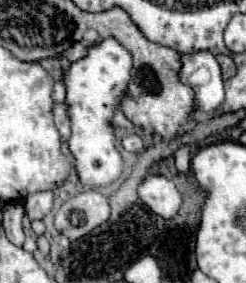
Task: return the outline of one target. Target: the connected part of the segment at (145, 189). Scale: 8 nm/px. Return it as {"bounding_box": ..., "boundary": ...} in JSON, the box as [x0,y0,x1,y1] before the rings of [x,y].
{"bounding_box":[137,175,181,219],"boundary":[[[147,175],[141,181],[137,195],[153,213],[159,213],[163,219],[171,219],[181,205],[181,195],[177,187],[163,175]]]}

